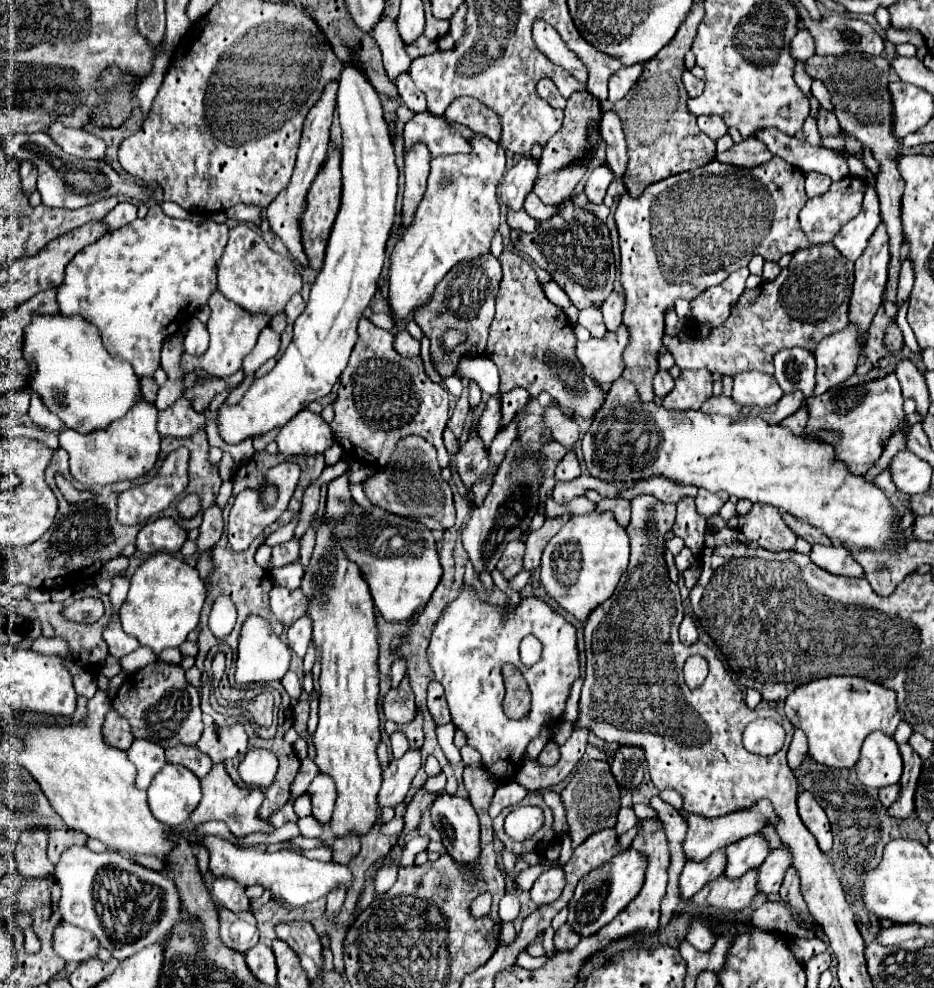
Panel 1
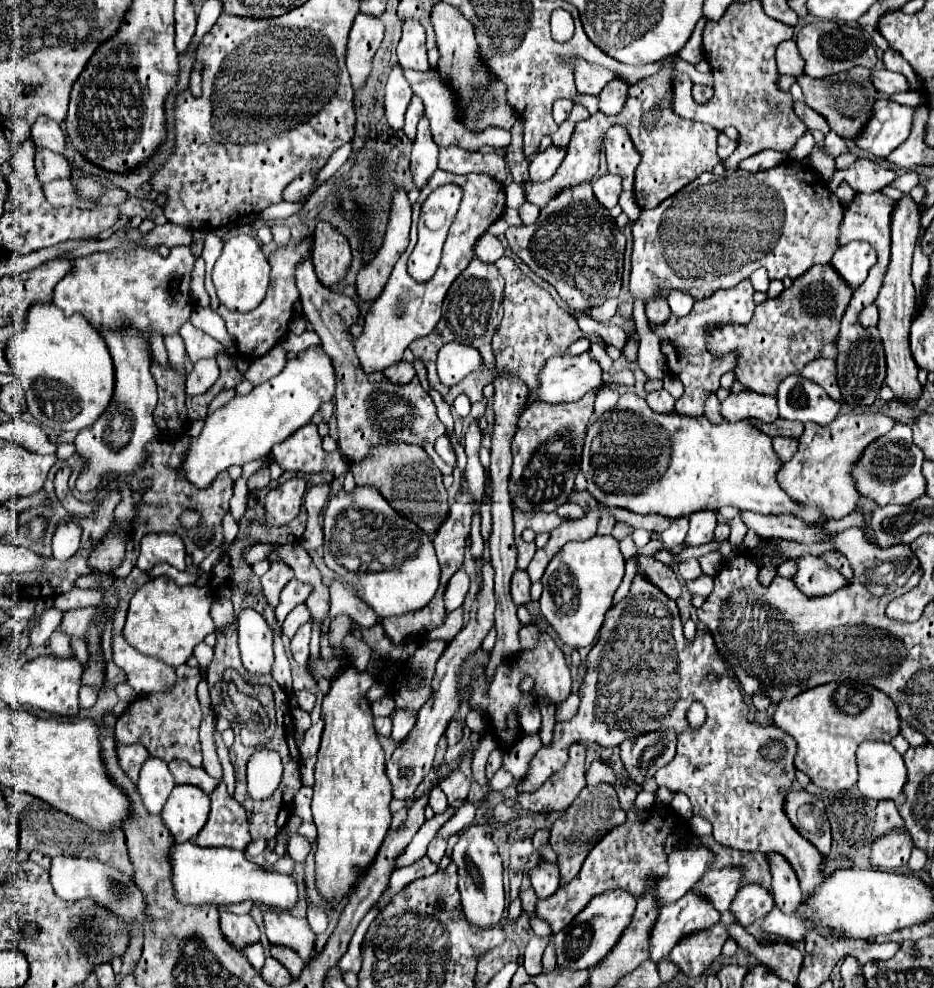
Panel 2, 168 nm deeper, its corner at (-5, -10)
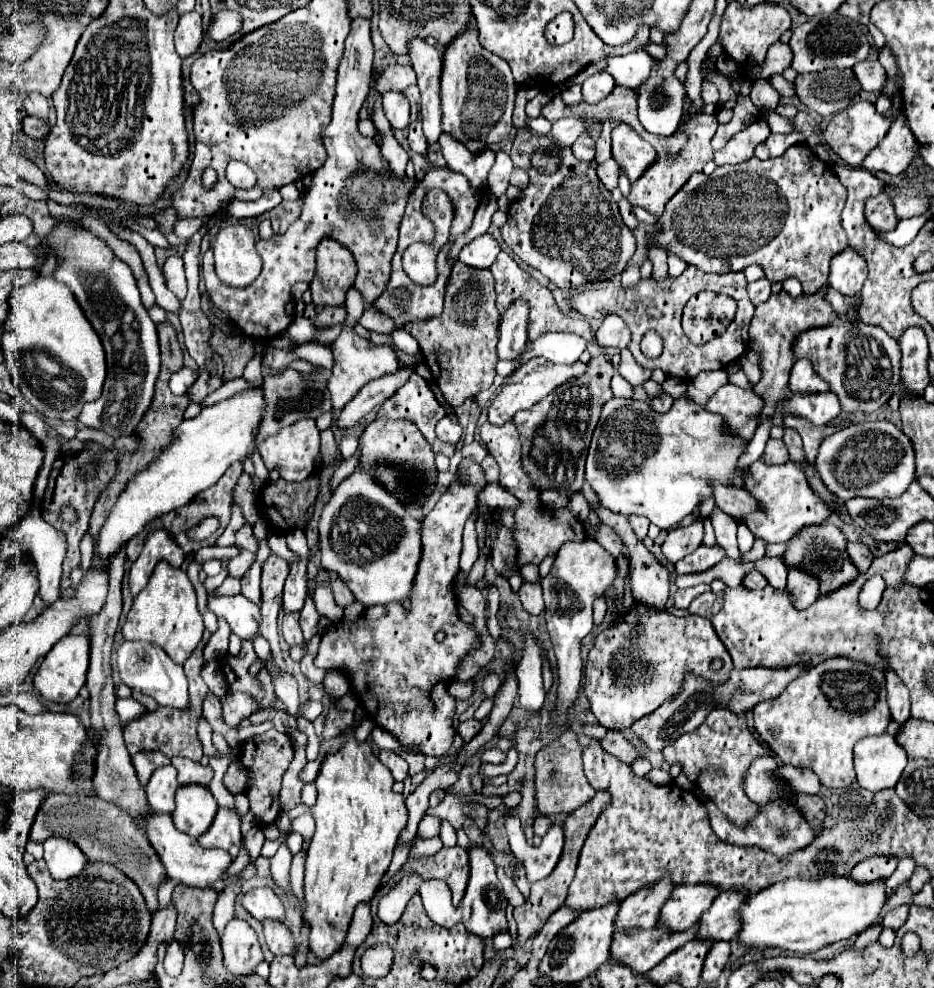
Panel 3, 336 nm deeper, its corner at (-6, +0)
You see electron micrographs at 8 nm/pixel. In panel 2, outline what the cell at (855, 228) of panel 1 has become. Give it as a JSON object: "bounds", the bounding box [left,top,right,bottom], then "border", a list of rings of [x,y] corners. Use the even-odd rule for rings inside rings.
{"bounds":[831,242,877,290],"border":[[[849,242],[841,246],[831,258],[833,270],[845,280],[845,284],[851,290],[855,290],[859,284],[865,282],[875,262],[877,262],[877,252],[867,242]]]}

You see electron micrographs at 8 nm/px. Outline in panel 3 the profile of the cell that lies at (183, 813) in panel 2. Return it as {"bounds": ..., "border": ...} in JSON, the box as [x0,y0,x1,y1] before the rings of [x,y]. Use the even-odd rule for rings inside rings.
{"bounds":[172,784,218,838],"border":[[[186,784],[176,792],[176,808],[172,812],[174,826],[194,838],[204,834],[214,820],[218,804],[208,786]]]}

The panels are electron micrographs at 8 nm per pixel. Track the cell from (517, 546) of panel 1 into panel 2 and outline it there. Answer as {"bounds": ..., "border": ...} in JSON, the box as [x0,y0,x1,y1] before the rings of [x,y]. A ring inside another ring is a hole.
{"bounds":[511,570,531,606],"border":[[[517,570],[517,574],[513,574],[513,582],[511,582],[511,596],[513,596],[513,602],[515,602],[517,606],[531,602],[529,588],[531,588],[531,582],[529,582],[527,572]]]}

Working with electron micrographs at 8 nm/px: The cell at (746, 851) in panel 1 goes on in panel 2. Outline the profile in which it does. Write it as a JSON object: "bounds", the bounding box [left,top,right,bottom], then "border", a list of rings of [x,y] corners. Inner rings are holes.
{"bounds":[691,866,741,912],"border":[[[733,866],[729,870],[705,872],[691,892],[709,900],[717,912],[727,912],[729,902],[739,888],[741,888],[741,872],[737,870],[737,866]]]}

